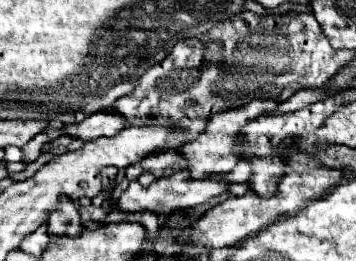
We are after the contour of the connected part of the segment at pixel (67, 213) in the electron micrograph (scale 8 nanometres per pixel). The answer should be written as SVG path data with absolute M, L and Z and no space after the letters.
M64 199L48 219L48 235L78 235L78 231L84 231L84 221L74 203Z

